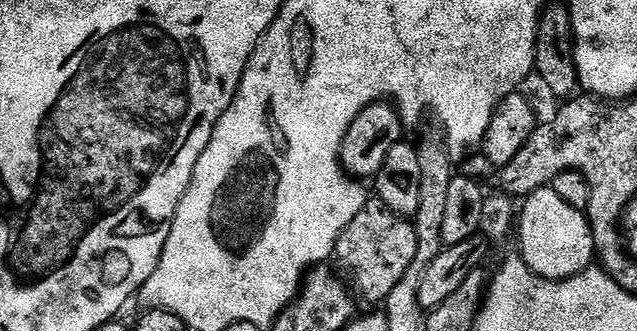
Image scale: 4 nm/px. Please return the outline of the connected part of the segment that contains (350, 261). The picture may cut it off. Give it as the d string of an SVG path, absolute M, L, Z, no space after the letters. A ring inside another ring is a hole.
M372 198L362 210L358 210L354 222L350 222L350 226L346 226L346 230L342 230L336 239L334 260L340 263L339 271L351 281L354 288L356 283L355 291L359 299L369 300L372 306L376 306L388 297L398 282L402 282L402 274L410 270L410 262L414 262L416 251L418 234L415 223L407 216L394 214L394 210Z

